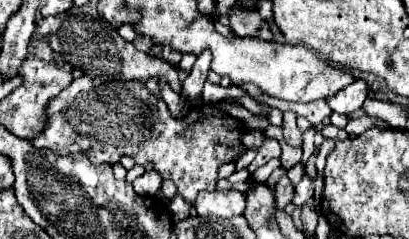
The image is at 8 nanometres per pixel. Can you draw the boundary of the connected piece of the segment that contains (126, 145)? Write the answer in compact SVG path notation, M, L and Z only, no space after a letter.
M89 76L75 78L67 90L63 90L57 98L51 100L51 104L49 104L49 108L47 108L47 114L49 114L49 124L47 124L47 128L39 134L39 138L31 140L31 144L33 144L35 148L47 148L47 150L51 150L51 152L55 152L55 154L85 154L85 156L87 156L91 162L95 162L95 164L117 164L121 156L131 156L131 158L135 160L135 164L153 164L153 168L161 174L163 180L173 180L173 182L175 182L179 196L183 196L185 202L189 202L189 204L195 202L195 198L197 198L197 194L199 194L201 190L209 190L209 192L215 190L215 188L217 188L217 170L219 170L219 166L225 164L225 162L237 162L237 158L247 150L247 148L243 146L243 142L241 142L243 128L239 128L239 126L243 126L243 124L241 124L239 120L227 116L225 112L221 112L221 110L215 108L215 106L195 106L195 108L191 108L185 116L171 116L171 112L169 112L167 104L163 102L163 98L157 96L157 94L151 94L151 104L149 104L149 90L145 88L143 82L135 82L135 80L123 82L123 80L89 78Z

